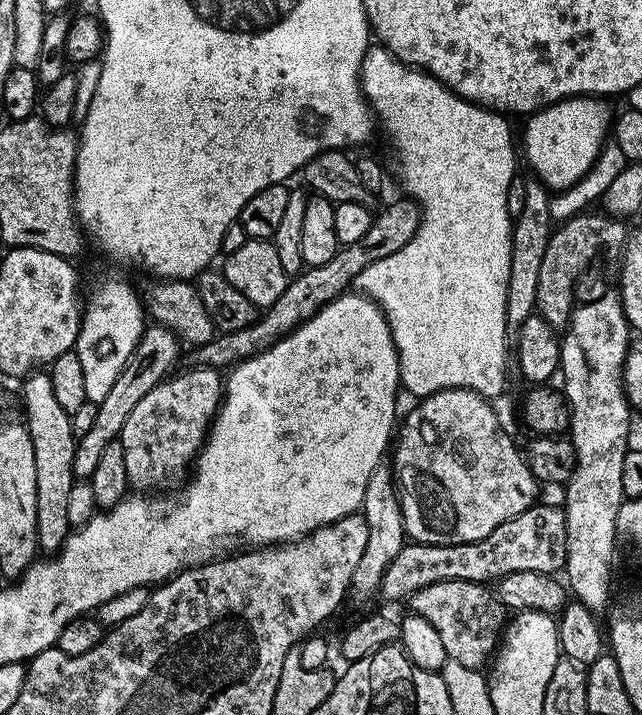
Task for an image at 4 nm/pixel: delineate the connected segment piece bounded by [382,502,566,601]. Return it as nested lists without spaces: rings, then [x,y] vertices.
[[[537,502],[522,514],[502,522],[486,538],[475,540],[469,544],[418,544],[405,543],[404,548],[392,560],[384,572],[382,593],[388,600],[400,600],[412,596],[418,590],[430,586],[439,580],[469,580],[475,584],[499,581],[501,576],[514,574],[518,570],[534,570],[535,572],[547,572],[556,574],[564,567],[564,555],[566,554],[566,518],[563,507]]]

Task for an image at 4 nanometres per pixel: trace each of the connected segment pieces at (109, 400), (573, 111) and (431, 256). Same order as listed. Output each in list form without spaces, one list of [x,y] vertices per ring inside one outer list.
[[[155,322],[145,327],[138,346],[132,347],[126,366],[117,371],[114,386],[110,386],[106,398],[95,405],[96,413],[93,414],[88,429],[79,433],[74,454],[74,474],[78,478],[90,478],[94,474],[106,446],[110,446],[110,442],[119,437],[122,426],[126,426],[130,410],[134,410],[134,406],[138,406],[138,402],[142,402],[142,398],[146,398],[146,394],[150,394],[150,390],[154,390],[154,386],[158,386],[173,371],[171,368],[180,356],[180,348],[182,349],[180,337],[169,328]]]
[[[571,96],[568,100],[559,100],[557,104],[549,104],[529,115],[527,117],[528,125],[524,128],[524,152],[522,148],[522,156],[528,159],[528,164],[533,168],[536,173],[534,173],[535,179],[544,185],[548,190],[563,190],[569,188],[572,184],[577,184],[589,169],[592,168],[592,163],[596,161],[596,156],[599,154],[600,149],[604,147],[606,143],[606,137],[604,135],[609,135],[610,125],[614,120],[614,112],[608,109],[609,101],[604,98],[597,98],[594,96]]]
[[[372,46],[366,55],[364,55],[364,61],[360,67],[360,87],[364,90],[364,98],[368,101],[373,113],[377,117],[380,116],[384,119],[384,128],[392,135],[392,140],[396,143],[396,148],[400,151],[400,176],[404,179],[404,184],[408,187],[406,190],[407,195],[412,197],[420,206],[420,225],[417,228],[417,232],[412,238],[400,250],[394,254],[390,254],[389,257],[378,258],[376,261],[370,263],[361,273],[359,273],[354,281],[355,287],[359,289],[364,296],[372,300],[384,312],[385,318],[388,320],[389,328],[393,334],[394,346],[397,348],[397,354],[400,356],[400,383],[403,391],[406,393],[413,392],[416,398],[423,398],[440,392],[443,388],[465,388],[467,384],[476,384],[476,392],[479,388],[484,388],[484,397],[488,392],[494,392],[496,394],[496,388],[505,388],[500,385],[500,372],[505,375],[509,375],[510,372],[510,336],[508,340],[508,331],[510,331],[510,325],[508,323],[508,315],[506,314],[506,290],[510,286],[510,258],[512,257],[512,225],[514,223],[512,216],[508,213],[508,191],[510,190],[510,182],[513,176],[517,175],[518,168],[516,168],[516,156],[518,160],[518,152],[512,149],[512,132],[508,129],[508,124],[503,115],[499,111],[489,110],[479,104],[472,103],[471,100],[465,100],[464,97],[456,95],[452,89],[447,88],[441,80],[436,79],[434,76],[428,75],[427,72],[411,65],[404,64],[401,60],[396,59],[387,48],[383,46]]]

